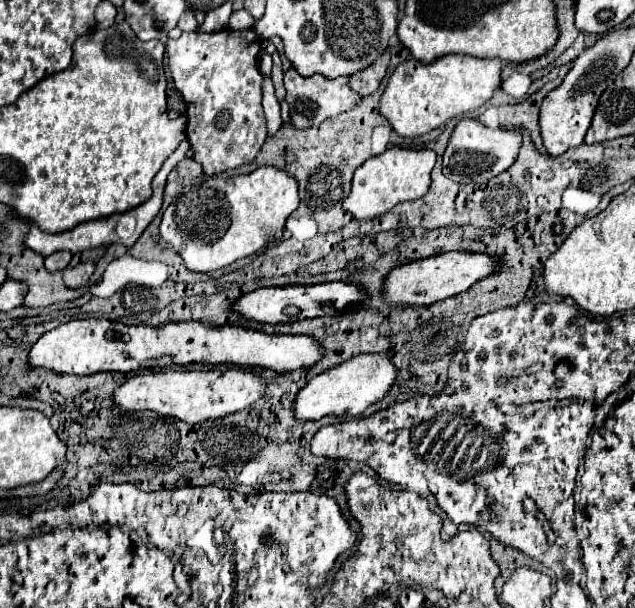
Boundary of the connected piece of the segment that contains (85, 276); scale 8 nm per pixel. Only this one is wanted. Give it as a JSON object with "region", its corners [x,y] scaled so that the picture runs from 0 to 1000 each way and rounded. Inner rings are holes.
{"region":[[[128,431],[128,434],[121,434],[118,441],[102,444],[99,461],[102,461],[106,470],[112,470],[112,474],[118,474],[118,470],[134,470],[134,467],[140,464],[146,444],[150,444],[150,434],[146,434],[146,431]]]}

